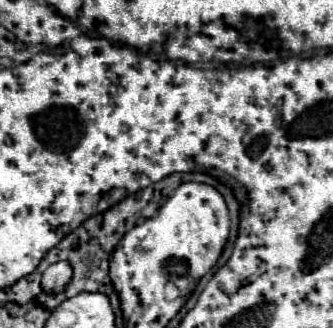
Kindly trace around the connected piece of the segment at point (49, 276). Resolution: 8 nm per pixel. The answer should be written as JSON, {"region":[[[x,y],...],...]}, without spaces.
{"region":[[[57,261],[49,265],[43,273],[41,287],[45,293],[61,293],[73,279],[73,267],[69,261]]]}

